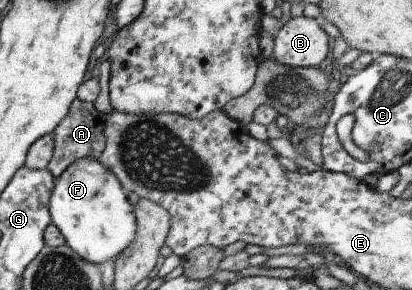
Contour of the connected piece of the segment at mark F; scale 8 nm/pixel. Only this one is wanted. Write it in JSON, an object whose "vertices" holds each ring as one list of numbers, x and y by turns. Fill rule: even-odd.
{"vertices":[[93,157,74,160,54,180,48,202,51,223,62,234,65,245,78,254,79,260,99,265,127,249,134,239,136,224,134,207,127,201,126,194,114,174]]}

